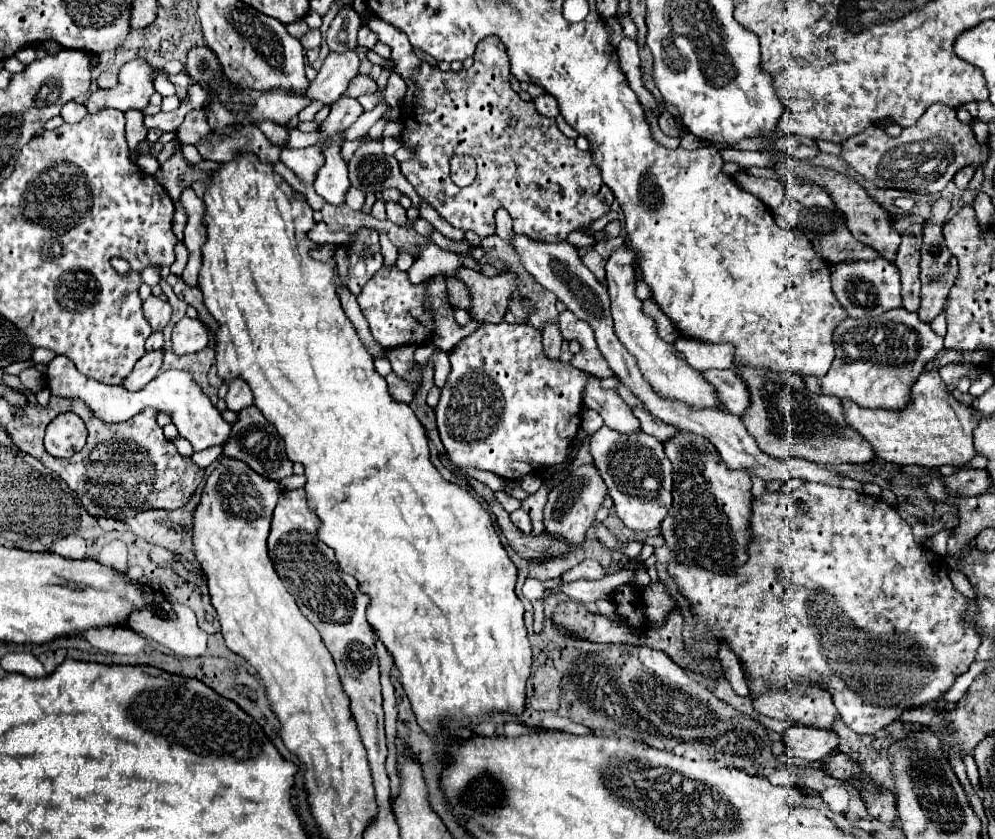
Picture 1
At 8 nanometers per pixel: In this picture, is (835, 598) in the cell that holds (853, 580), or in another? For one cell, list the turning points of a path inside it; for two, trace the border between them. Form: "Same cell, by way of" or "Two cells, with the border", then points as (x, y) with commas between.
Same cell, by way of (846, 594)

